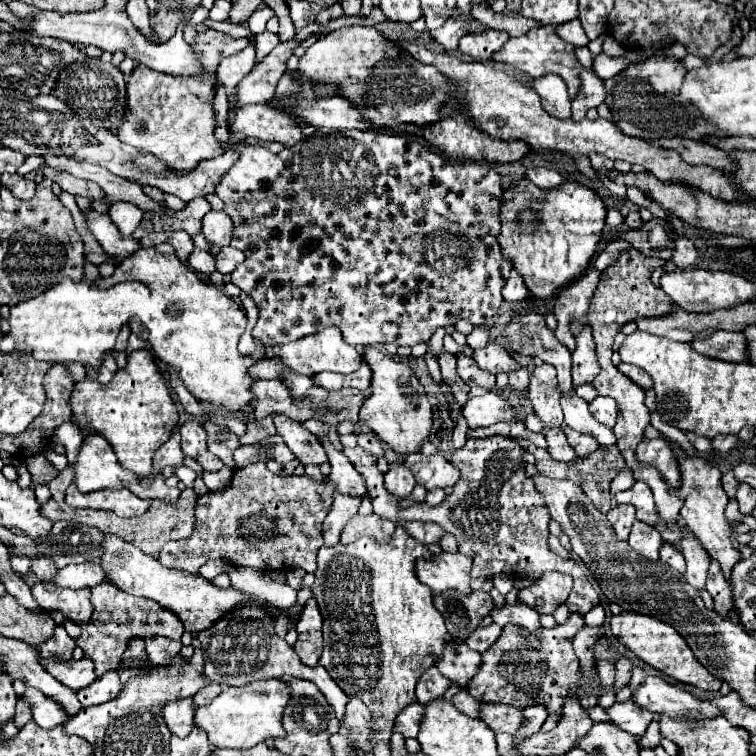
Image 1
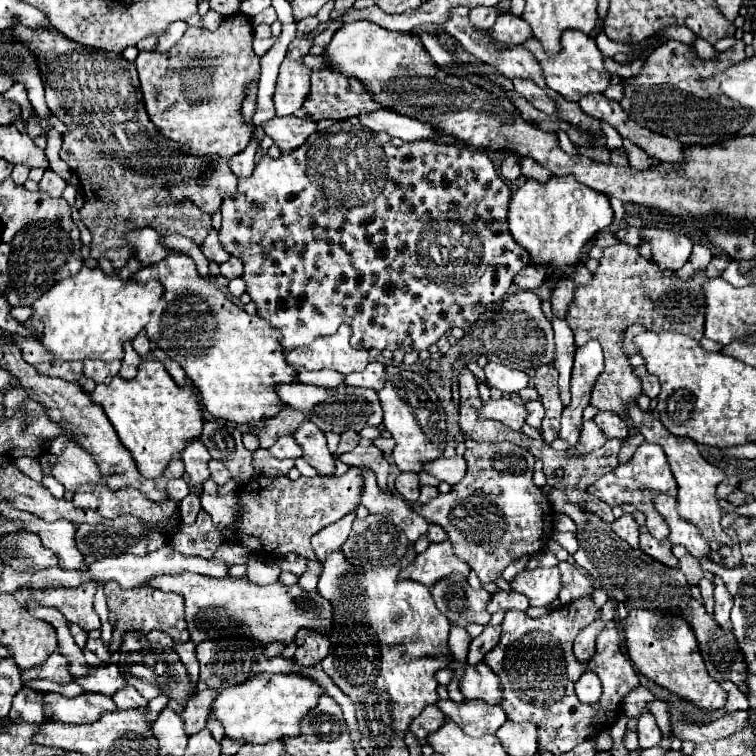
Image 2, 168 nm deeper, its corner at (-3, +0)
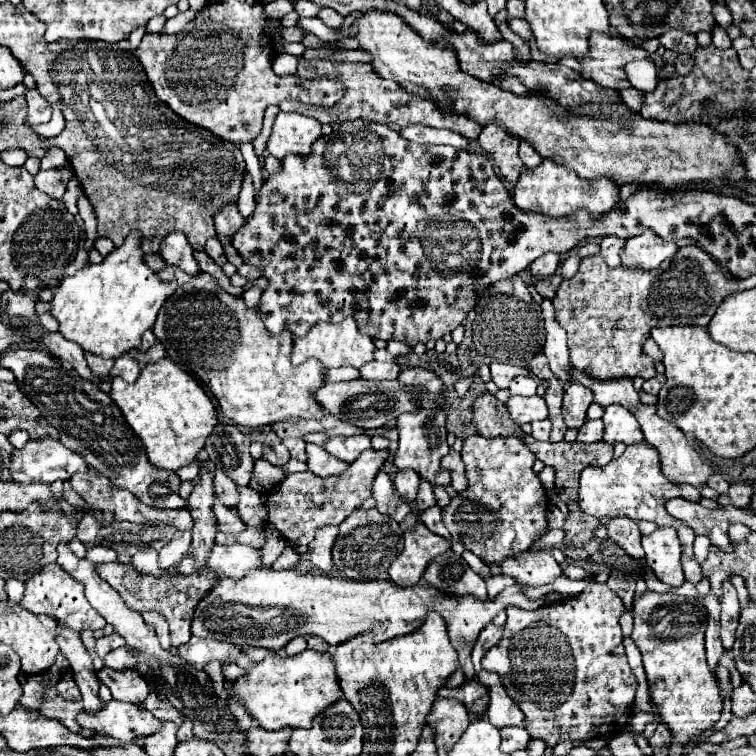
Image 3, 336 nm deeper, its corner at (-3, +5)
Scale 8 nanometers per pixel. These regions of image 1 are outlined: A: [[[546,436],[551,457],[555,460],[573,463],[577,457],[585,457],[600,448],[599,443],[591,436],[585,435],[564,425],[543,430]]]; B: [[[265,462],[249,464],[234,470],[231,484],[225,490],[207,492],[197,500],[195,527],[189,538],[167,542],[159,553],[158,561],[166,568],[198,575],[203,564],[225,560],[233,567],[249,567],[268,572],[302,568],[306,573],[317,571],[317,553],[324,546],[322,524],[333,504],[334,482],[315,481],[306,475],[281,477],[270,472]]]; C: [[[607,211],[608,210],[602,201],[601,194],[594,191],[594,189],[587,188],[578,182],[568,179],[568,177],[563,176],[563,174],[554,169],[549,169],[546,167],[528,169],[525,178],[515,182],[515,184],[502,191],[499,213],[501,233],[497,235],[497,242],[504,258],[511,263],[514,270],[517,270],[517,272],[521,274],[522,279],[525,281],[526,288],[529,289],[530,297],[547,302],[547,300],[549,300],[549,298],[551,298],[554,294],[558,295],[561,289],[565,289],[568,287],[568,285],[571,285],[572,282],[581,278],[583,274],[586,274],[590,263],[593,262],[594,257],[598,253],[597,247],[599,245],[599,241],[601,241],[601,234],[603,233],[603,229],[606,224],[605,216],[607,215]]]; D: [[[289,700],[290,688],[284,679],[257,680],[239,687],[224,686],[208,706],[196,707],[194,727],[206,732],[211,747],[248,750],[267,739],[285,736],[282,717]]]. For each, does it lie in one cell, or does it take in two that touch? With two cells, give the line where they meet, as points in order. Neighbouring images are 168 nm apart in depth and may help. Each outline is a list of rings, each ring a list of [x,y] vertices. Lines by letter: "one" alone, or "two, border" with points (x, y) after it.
A: two, border (562, 427), (566, 442), (577, 456)
B: one
C: two, border (526, 176), (537, 186), (544, 188), (557, 187), (565, 180), (568, 180)
D: one

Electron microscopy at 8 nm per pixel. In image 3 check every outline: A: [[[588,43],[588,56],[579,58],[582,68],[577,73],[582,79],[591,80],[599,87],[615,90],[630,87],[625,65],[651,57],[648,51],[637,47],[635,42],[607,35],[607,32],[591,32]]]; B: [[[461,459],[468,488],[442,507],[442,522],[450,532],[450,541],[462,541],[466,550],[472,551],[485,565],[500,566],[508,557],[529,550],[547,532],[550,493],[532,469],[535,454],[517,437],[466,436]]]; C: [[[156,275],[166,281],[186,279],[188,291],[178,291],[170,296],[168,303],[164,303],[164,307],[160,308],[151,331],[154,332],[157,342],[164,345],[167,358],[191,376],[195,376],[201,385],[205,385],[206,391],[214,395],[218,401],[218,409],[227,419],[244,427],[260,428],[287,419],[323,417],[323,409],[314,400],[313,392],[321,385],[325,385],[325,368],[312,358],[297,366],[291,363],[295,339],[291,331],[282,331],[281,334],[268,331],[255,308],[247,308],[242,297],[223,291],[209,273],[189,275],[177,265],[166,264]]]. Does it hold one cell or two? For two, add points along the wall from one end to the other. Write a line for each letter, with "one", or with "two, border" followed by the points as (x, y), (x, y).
A: one
B: one
C: one

